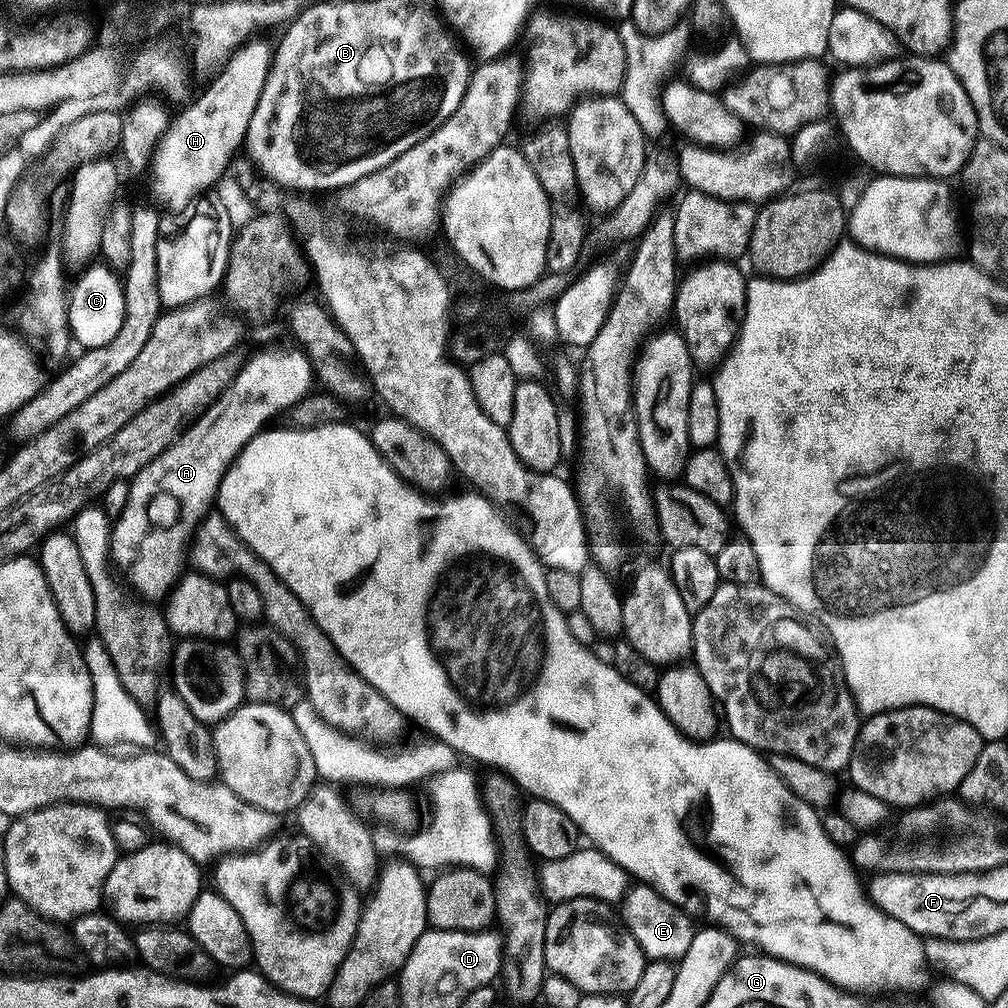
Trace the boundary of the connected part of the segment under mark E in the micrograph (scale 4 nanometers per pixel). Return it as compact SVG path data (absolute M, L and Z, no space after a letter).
M636 882L624 893L624 899L618 908L622 923L628 933L638 942L649 961L679 961L690 950L690 942L695 938L697 929L692 928L693 917L684 909L672 904L658 889L643 882Z

